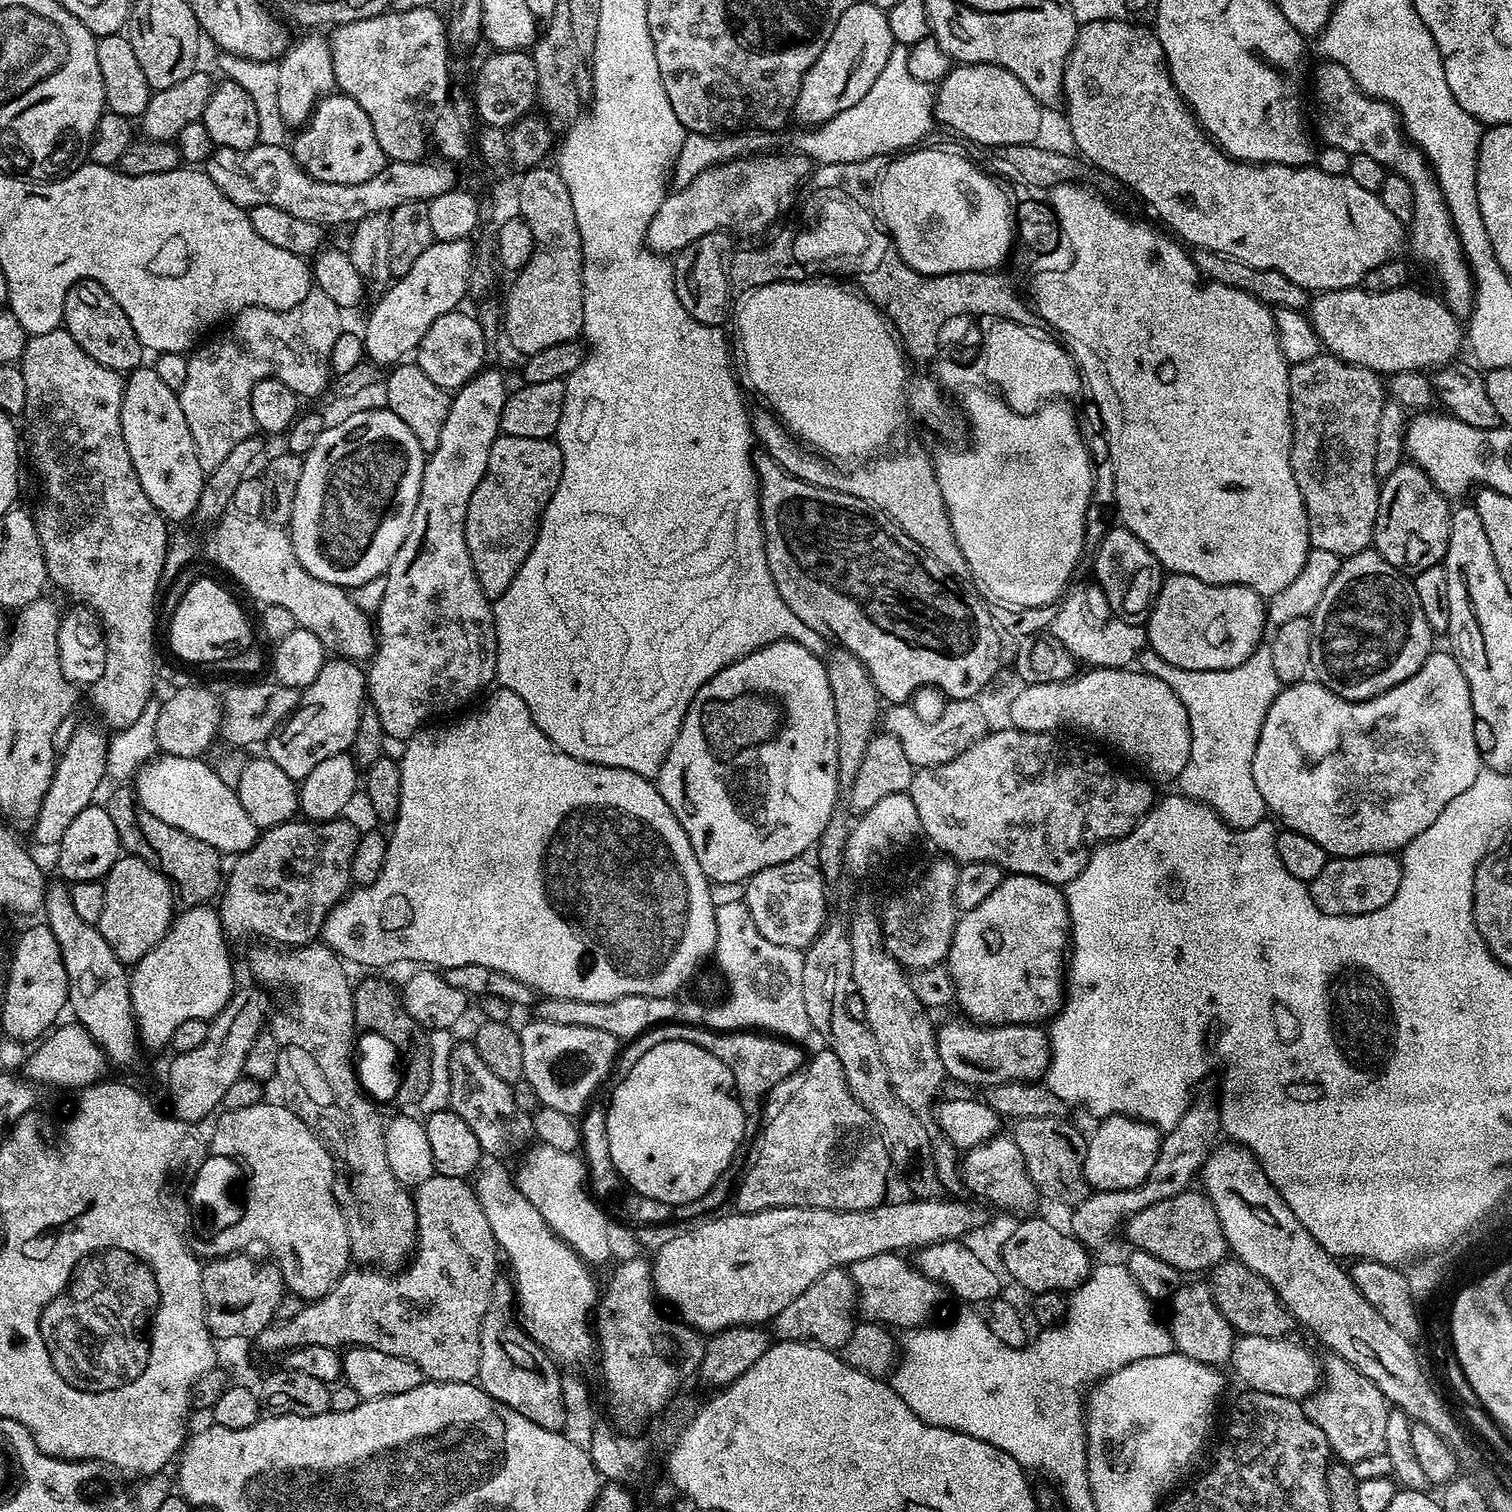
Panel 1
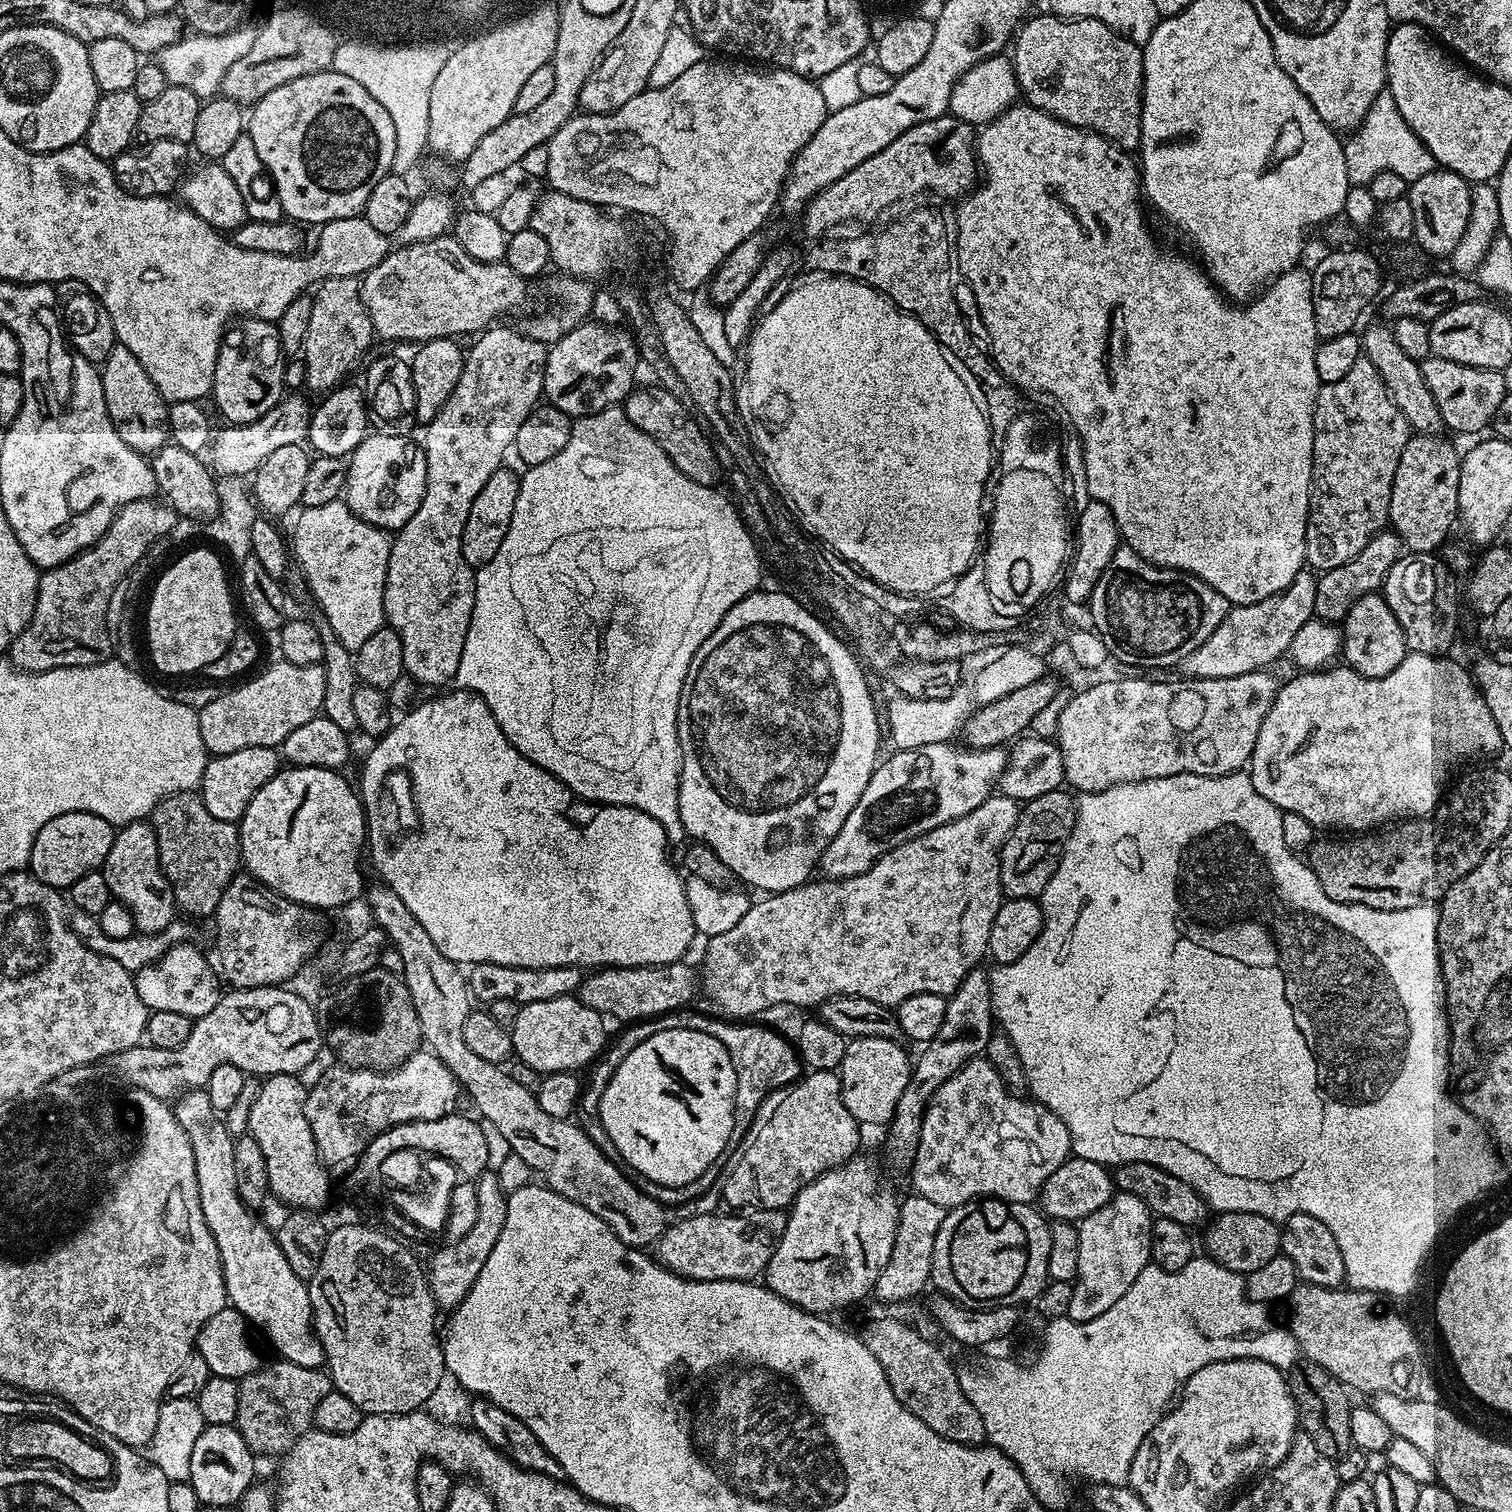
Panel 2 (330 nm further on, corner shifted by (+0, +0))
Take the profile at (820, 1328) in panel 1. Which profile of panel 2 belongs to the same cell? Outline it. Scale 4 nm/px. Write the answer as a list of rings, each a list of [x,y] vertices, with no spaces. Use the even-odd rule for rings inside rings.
[[[915,1194],[899,1201],[897,1232],[894,1238],[890,1262],[878,1274],[874,1289],[875,1299],[885,1300],[888,1304],[900,1304],[911,1296],[916,1296],[924,1287],[929,1287],[932,1279],[932,1259],[934,1258],[934,1238],[938,1238],[938,1226],[942,1226],[945,1209],[930,1198]]]

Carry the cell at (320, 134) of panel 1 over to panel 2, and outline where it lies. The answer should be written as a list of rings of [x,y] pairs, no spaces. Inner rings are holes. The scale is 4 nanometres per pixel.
[[[331,70],[306,74],[302,78],[294,78],[294,82],[286,82],[286,86],[277,86],[276,89],[270,90],[270,94],[266,94],[266,98],[251,105],[246,116],[246,135],[254,138],[258,158],[262,158],[264,171],[270,177],[272,186],[276,190],[276,196],[280,199],[284,216],[289,221],[299,222],[301,225],[304,223],[323,226],[329,224],[331,220],[350,220],[359,217],[370,198],[370,190],[374,190],[374,186],[378,186],[378,182],[382,182],[382,178],[386,178],[392,172],[396,135],[394,134],[394,122],[390,118],[390,114],[386,114],[386,106],[382,106],[382,102],[378,102],[378,98],[372,97],[370,90],[366,90],[366,86],[354,82],[354,78],[346,78],[346,74],[338,74]]]

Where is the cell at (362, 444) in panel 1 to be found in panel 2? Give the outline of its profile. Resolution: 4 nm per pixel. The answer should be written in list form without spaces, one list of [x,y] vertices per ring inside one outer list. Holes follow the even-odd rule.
[[[373,431],[348,460],[348,477],[343,499],[350,511],[368,524],[398,530],[418,510],[426,490],[426,458],[423,447],[408,436],[391,436]]]

